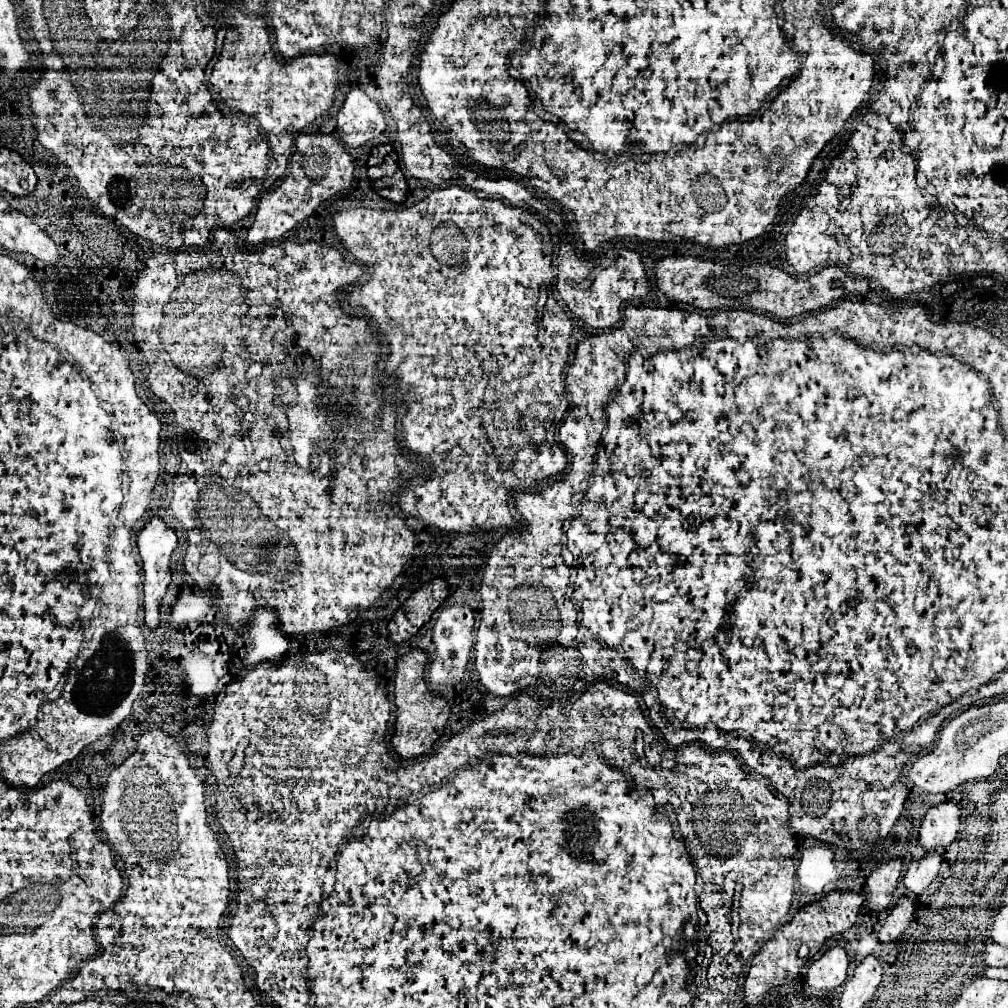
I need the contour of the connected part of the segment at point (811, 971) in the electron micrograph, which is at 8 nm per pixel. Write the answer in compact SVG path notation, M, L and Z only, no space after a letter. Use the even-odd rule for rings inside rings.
M834 946L828 948L820 958L812 960L806 970L806 982L808 986L816 990L834 990L840 984L844 984L848 976L848 956L844 948Z

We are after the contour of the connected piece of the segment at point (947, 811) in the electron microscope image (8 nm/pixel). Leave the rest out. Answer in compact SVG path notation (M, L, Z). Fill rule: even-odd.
M954 800L932 806L922 820L920 844L926 850L944 852L944 848L950 846L958 836L960 818L962 818L962 806Z

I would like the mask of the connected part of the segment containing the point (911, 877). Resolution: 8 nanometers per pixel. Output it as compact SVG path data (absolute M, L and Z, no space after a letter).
M928 852L924 858L910 864L902 882L906 890L914 896L914 900L918 900L918 896L934 882L940 866L942 866L942 856L938 852Z

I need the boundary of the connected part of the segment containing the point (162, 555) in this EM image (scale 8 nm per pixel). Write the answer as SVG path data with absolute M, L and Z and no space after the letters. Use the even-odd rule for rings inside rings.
M154 516L138 534L138 550L144 562L144 612L146 612L146 624L150 630L156 630L158 626L160 600L171 583L170 560L176 546L178 546L176 532L158 516Z

